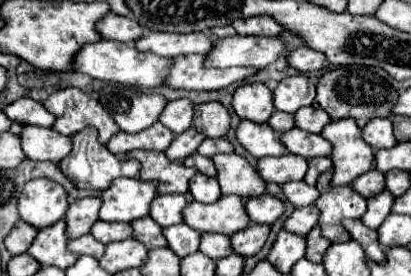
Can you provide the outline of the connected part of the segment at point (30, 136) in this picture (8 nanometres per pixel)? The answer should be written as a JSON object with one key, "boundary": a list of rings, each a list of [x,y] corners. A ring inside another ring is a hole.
{"boundary":[[[25,125],[21,131],[21,149],[31,161],[59,163],[71,151],[71,137],[55,133],[55,129]]]}

